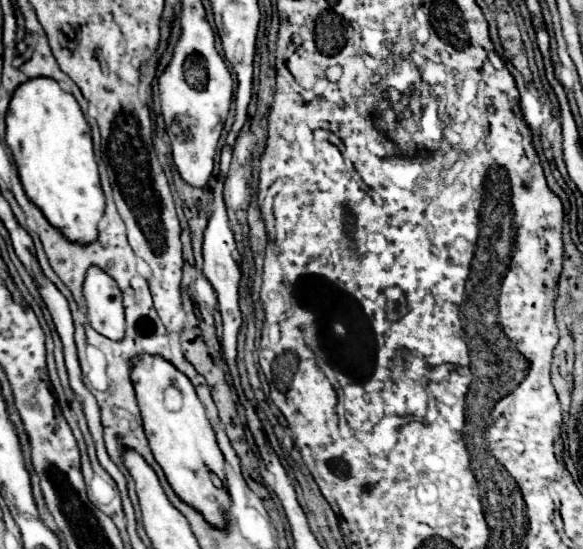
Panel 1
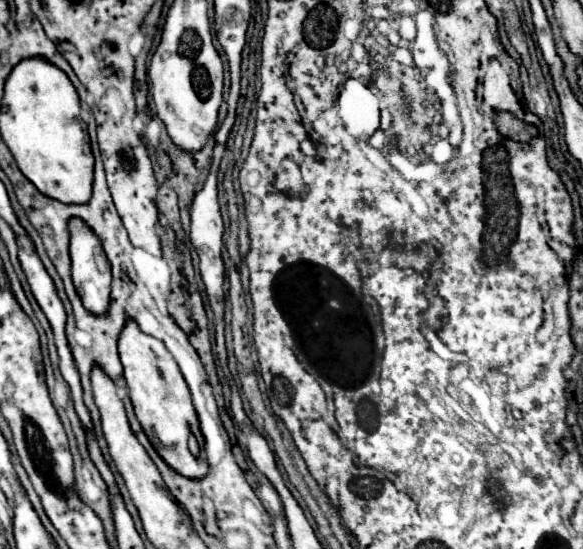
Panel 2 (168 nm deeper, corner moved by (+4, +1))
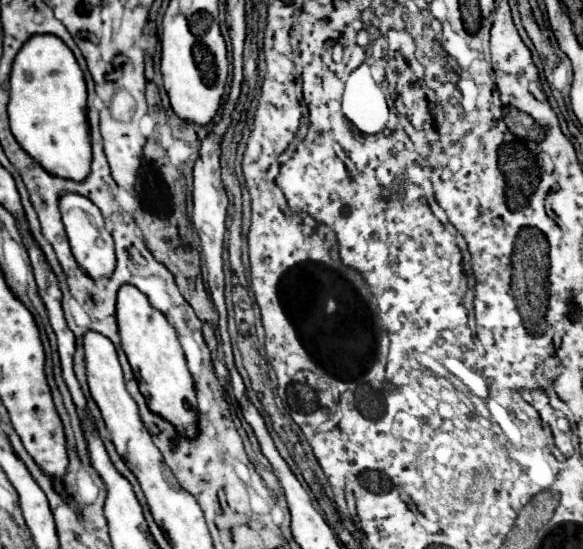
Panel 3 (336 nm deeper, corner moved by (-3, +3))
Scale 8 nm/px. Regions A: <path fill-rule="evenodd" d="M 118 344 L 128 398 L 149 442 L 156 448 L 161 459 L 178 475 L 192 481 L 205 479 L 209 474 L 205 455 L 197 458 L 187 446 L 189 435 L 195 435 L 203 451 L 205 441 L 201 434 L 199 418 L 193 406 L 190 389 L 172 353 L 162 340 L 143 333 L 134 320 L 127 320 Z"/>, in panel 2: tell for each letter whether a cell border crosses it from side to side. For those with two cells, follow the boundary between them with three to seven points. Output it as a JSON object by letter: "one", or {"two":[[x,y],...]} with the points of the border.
{"A":"one"}

